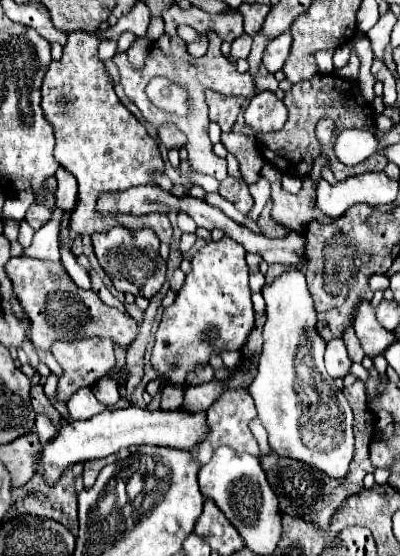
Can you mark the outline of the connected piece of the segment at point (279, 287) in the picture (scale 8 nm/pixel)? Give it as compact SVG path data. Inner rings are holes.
M286 269L270 285L266 285L262 289L262 297L266 301L266 325L262 329L264 345L262 345L262 353L260 353L258 375L248 391L256 403L258 417L262 421L264 429L268 431L270 447L282 457L298 459L302 463L308 463L308 465L324 471L328 477L344 477L348 471L352 453L354 453L352 409L340 389L336 391L326 381L322 381L322 387L310 387L310 385L304 385L304 381L300 381L296 375L296 365L316 365L322 379L330 379L324 369L326 343L318 333L316 309L314 309L312 295L306 287L306 277L298 269Z

